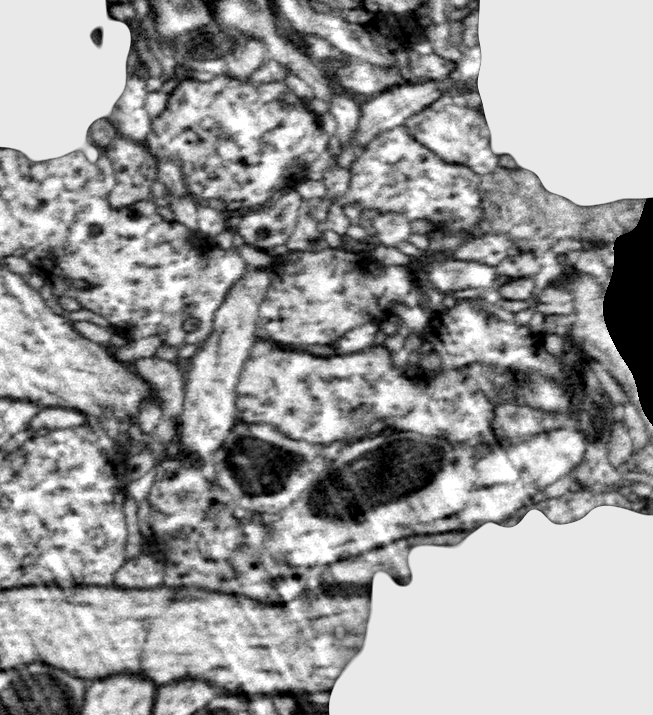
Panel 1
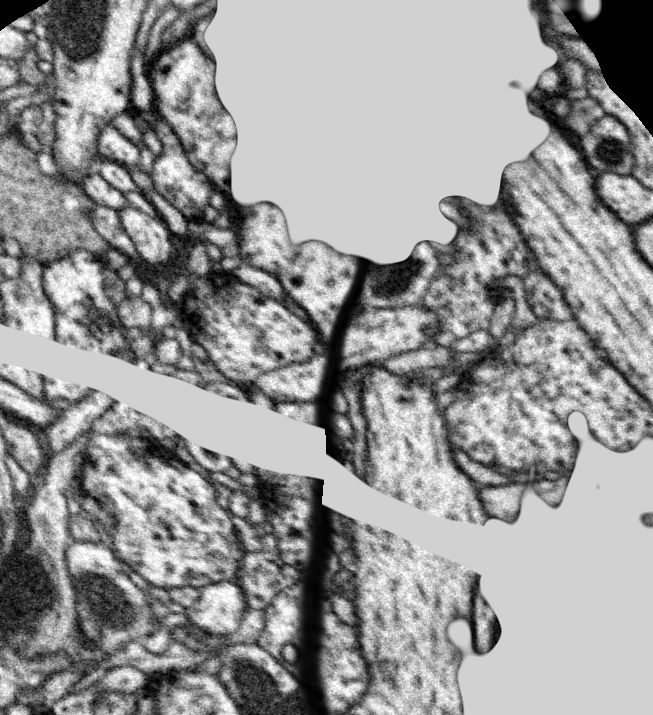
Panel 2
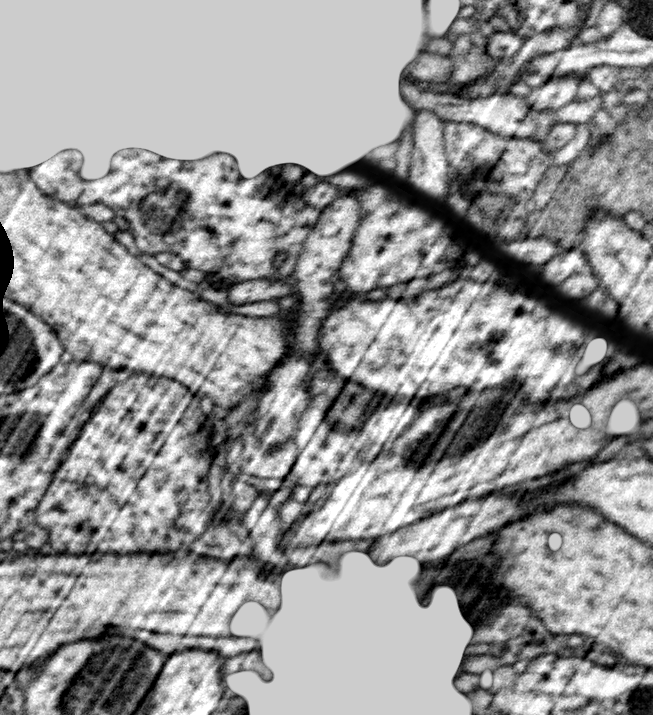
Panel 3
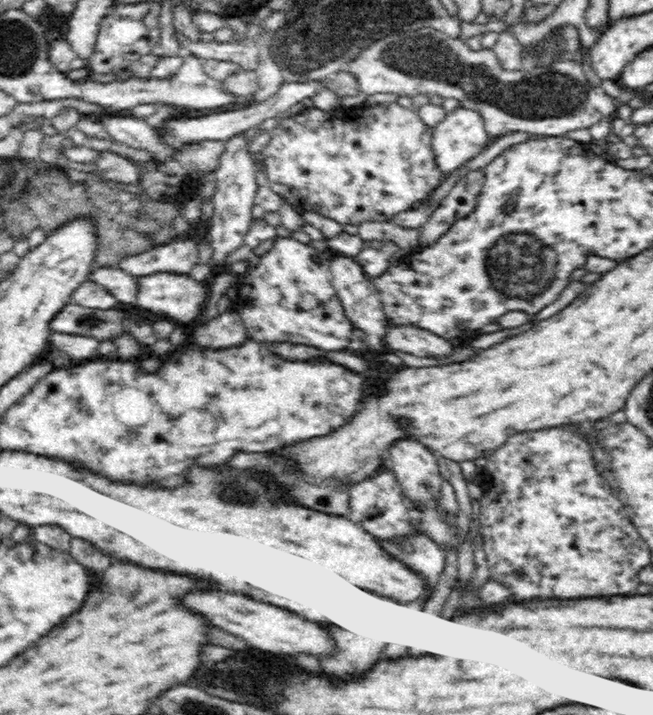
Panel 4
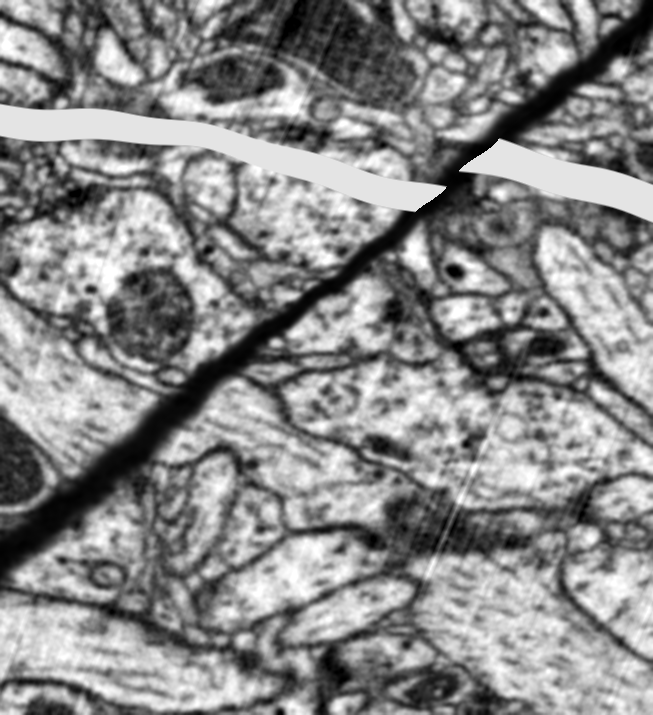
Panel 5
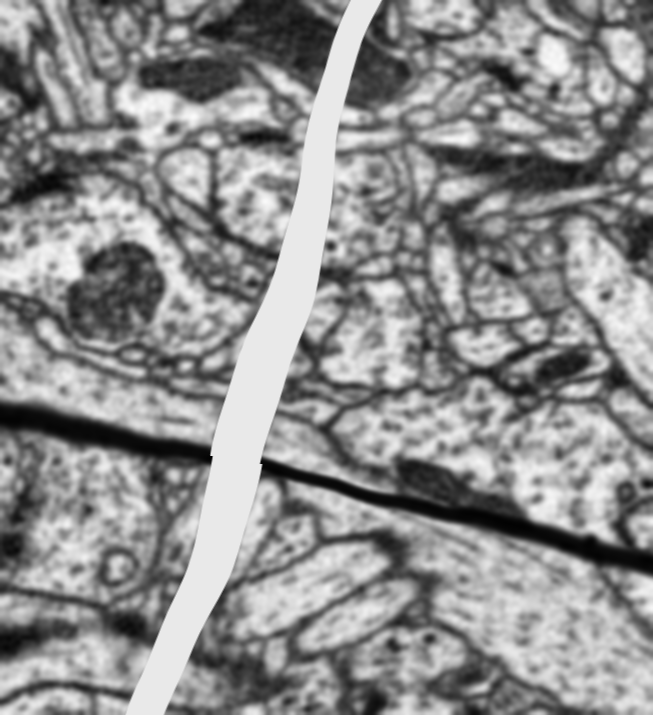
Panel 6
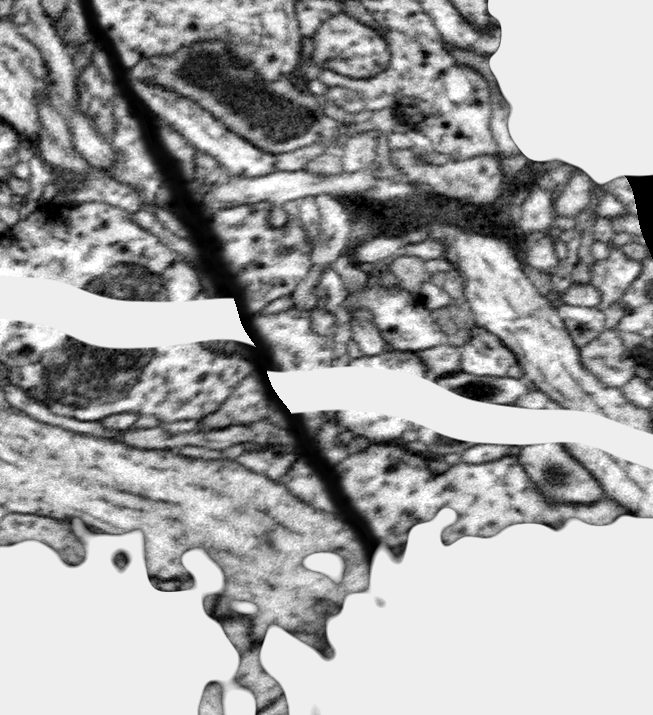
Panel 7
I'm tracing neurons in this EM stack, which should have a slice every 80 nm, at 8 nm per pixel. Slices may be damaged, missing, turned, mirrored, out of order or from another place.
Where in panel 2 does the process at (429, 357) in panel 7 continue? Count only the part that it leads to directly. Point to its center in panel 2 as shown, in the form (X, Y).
(97, 188)

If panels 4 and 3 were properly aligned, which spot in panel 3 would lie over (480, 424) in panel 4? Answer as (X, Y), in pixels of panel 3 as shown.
(210, 377)

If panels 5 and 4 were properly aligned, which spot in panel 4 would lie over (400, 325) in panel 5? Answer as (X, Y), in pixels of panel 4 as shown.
(240, 313)

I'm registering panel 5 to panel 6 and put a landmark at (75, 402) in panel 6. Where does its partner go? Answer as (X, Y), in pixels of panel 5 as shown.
(125, 426)

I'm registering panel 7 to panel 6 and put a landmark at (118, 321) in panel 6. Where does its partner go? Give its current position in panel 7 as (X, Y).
(98, 384)

